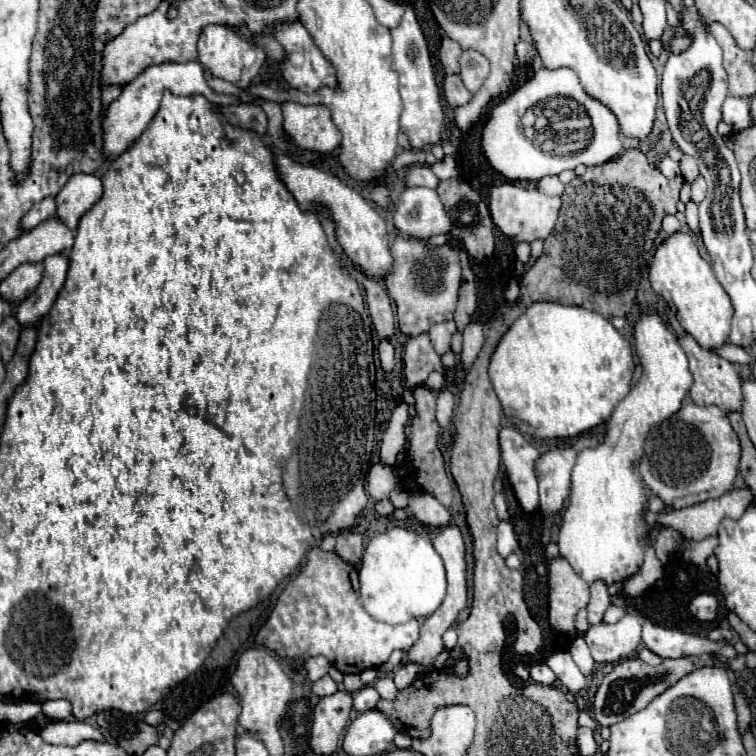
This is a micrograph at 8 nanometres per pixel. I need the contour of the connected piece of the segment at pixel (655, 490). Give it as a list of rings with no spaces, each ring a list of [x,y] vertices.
[[[687,403],[663,423],[651,427],[639,461],[639,473],[651,493],[665,505],[683,509],[731,491],[739,459],[739,437],[733,431],[727,413],[723,413],[717,405],[699,407],[695,403]]]

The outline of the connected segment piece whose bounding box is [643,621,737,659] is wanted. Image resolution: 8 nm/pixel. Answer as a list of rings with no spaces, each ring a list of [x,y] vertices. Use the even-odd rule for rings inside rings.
[[[643,623],[643,643],[647,649],[657,653],[663,659],[677,659],[677,657],[691,657],[701,653],[719,651],[727,657],[735,657],[737,651],[725,643],[715,643],[709,639],[701,639],[697,635],[686,633],[679,629],[669,629],[655,623]]]

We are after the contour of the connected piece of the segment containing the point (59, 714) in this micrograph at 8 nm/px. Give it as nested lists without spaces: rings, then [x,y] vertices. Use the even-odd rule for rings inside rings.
[[[57,699],[57,701],[45,701],[43,705],[43,713],[47,715],[47,717],[51,717],[51,719],[57,719],[57,721],[65,721],[65,719],[69,719],[69,715],[71,715],[71,703],[67,701],[67,699]]]

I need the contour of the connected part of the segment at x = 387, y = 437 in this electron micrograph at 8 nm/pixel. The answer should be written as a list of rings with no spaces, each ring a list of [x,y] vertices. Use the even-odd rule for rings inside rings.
[[[407,403],[399,405],[399,411],[391,413],[391,419],[387,423],[385,435],[383,435],[383,445],[381,445],[381,461],[395,465],[397,453],[401,451],[405,443],[405,423],[407,423]]]

